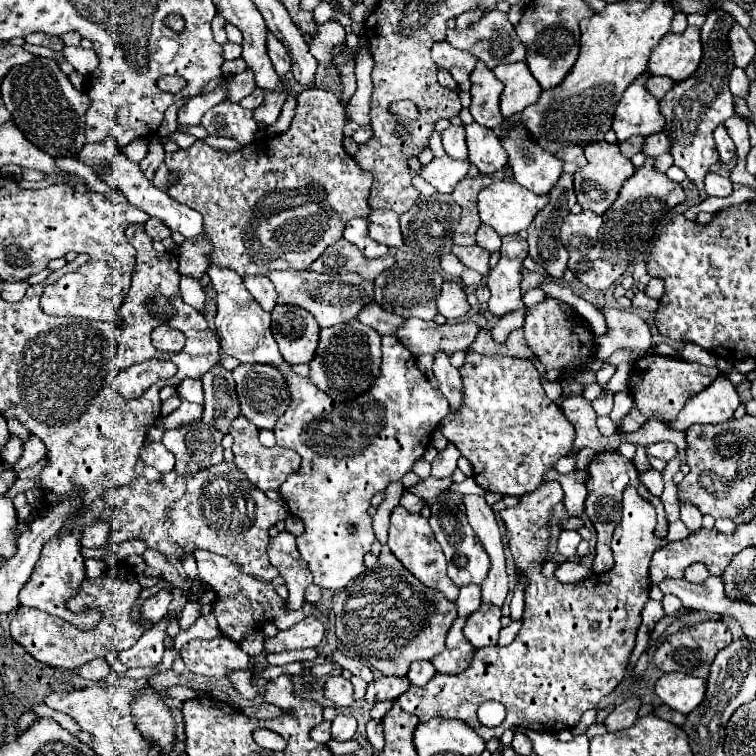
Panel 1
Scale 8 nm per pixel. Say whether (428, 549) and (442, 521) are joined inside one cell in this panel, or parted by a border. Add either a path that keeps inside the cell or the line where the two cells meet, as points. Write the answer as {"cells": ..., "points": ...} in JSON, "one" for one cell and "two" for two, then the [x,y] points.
{"cells":"two","points":[[429,519],[433,535],[444,551],[444,556],[447,560],[448,576],[452,578],[454,584],[460,587]]}

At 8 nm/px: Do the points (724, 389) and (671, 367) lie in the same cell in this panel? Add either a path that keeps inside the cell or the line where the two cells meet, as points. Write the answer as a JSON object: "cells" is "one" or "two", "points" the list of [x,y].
{"cells":"two","points":[[670,422],[678,417],[682,408],[689,399],[692,399],[692,396],[704,391],[704,388],[712,384],[721,373]]}

